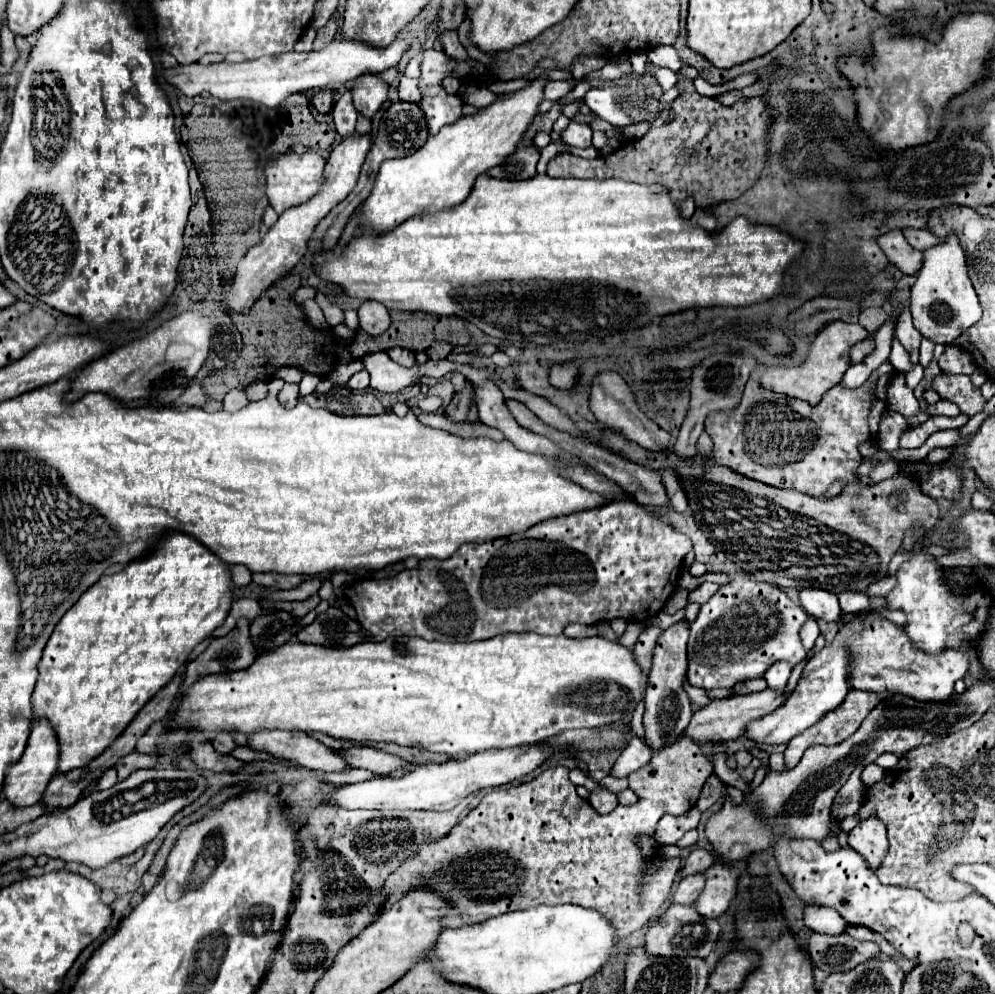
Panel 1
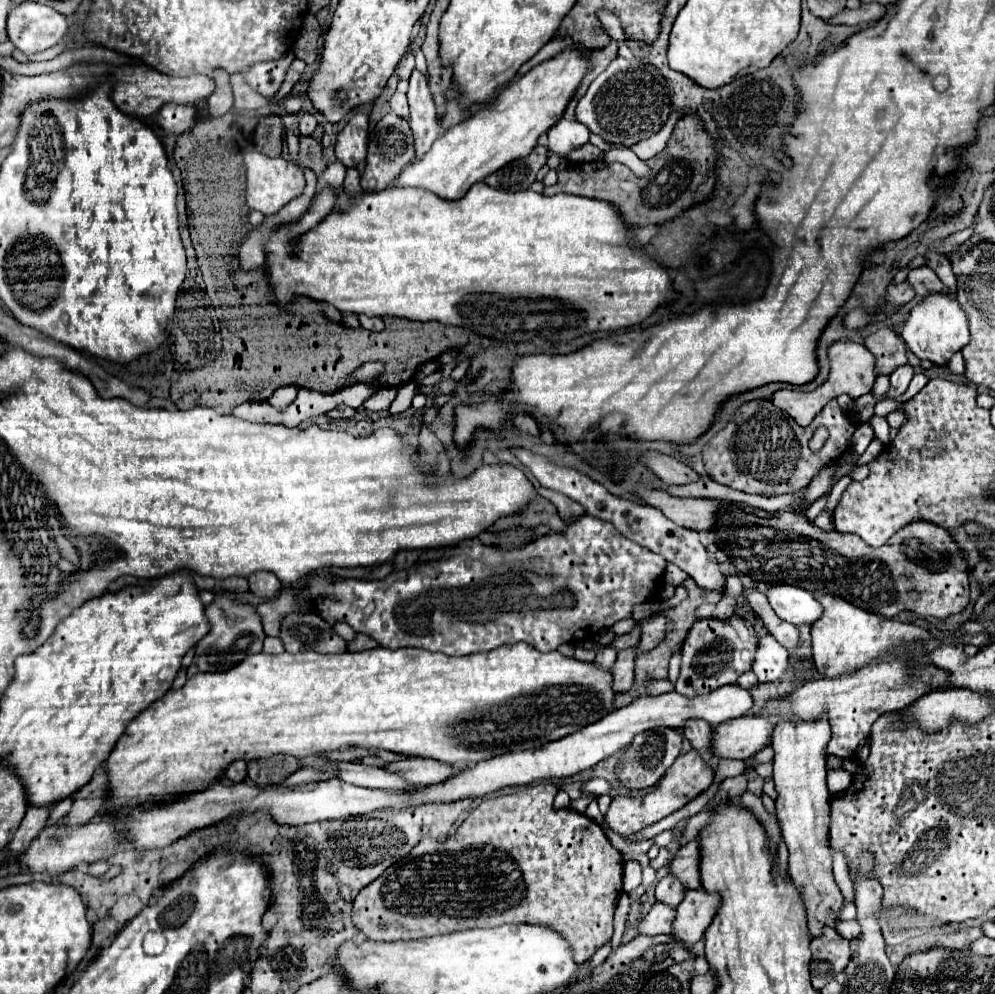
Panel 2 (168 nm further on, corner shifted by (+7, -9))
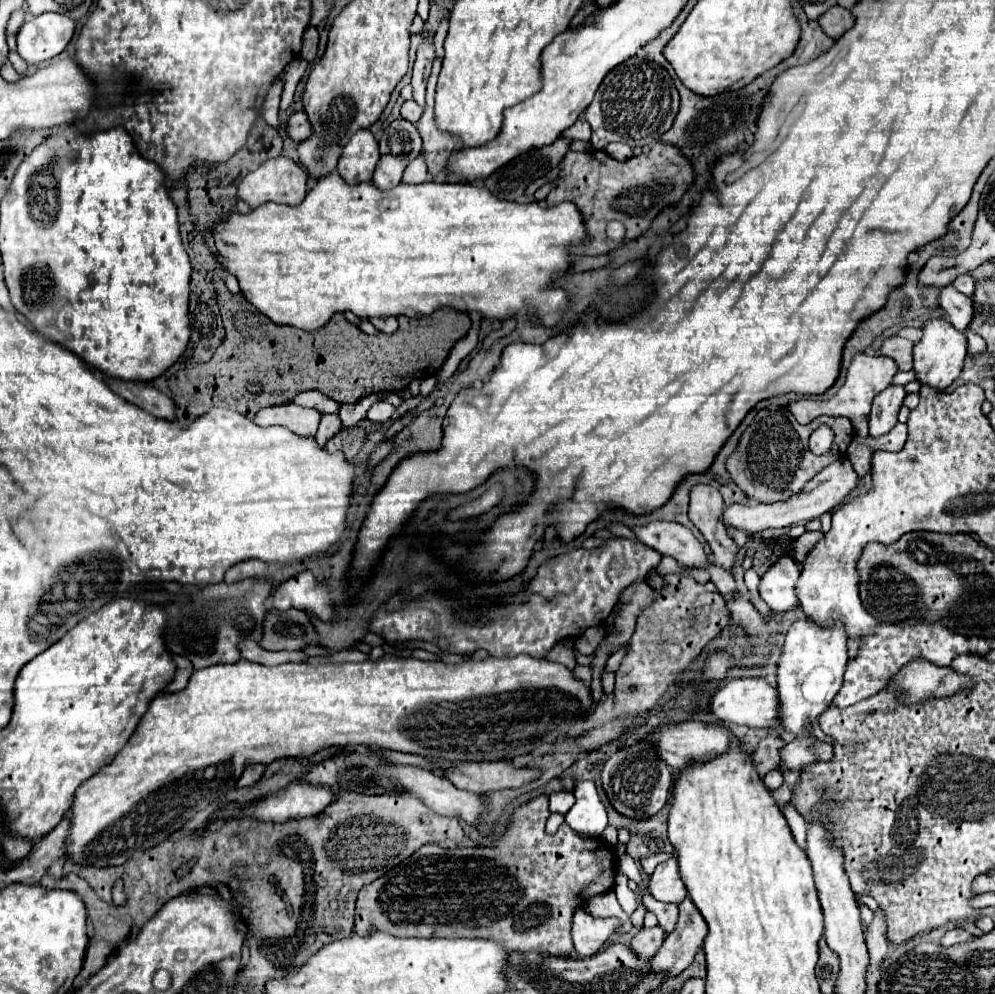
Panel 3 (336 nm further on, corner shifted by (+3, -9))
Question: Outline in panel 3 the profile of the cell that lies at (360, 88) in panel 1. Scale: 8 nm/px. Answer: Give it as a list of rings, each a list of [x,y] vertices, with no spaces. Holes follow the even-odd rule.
[[[361,129],[349,139],[347,147],[341,153],[337,169],[347,183],[355,185],[361,181],[371,181],[377,161],[379,161],[377,141],[369,129]]]

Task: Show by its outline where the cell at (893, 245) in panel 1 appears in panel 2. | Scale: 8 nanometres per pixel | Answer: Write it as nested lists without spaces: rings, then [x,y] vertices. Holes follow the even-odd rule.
[[[919,267],[919,269],[909,271],[907,281],[911,283],[911,287],[915,289],[915,293],[919,297],[931,295],[931,293],[947,293],[949,291],[949,287],[945,287],[929,267]]]

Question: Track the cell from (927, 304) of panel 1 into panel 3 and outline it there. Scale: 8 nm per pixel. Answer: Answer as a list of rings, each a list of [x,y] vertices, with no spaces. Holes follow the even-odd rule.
[[[943,317],[925,321],[923,337],[913,347],[913,357],[915,357],[915,367],[913,369],[917,371],[917,381],[921,381],[925,385],[931,385],[937,391],[949,387],[959,377],[965,355],[967,355],[967,337],[965,337],[963,331],[957,331]]]

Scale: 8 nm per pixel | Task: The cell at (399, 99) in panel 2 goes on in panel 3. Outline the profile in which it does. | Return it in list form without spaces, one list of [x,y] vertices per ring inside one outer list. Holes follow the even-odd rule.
[[[407,99],[407,101],[403,103],[403,107],[401,107],[401,117],[407,119],[407,121],[411,121],[413,125],[421,119],[421,113],[423,113],[423,109],[421,109],[413,99]]]

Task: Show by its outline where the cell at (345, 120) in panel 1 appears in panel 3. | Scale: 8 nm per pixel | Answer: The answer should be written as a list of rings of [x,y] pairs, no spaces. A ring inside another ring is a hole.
[[[331,171],[327,177],[319,179],[315,187],[307,193],[303,203],[299,205],[277,205],[277,203],[265,203],[257,209],[253,209],[249,215],[231,213],[223,223],[215,223],[213,229],[213,241],[215,241],[215,253],[221,255],[221,261],[229,273],[233,273],[239,279],[243,295],[253,303],[261,313],[265,313],[271,321],[279,325],[293,325],[303,331],[315,331],[317,327],[323,327],[333,313],[351,311],[361,319],[371,317],[425,317],[431,315],[437,309],[453,309],[457,313],[479,313],[483,319],[509,319],[519,317],[521,313],[527,313],[531,319],[537,319],[545,327],[557,325],[557,321],[563,317],[563,311],[569,307],[569,297],[563,287],[557,285],[557,279],[571,269],[571,249],[581,245],[581,239],[585,239],[585,223],[581,223],[581,211],[573,207],[573,203],[557,205],[557,207],[539,207],[533,203],[513,203],[513,201],[501,201],[497,199],[487,187],[477,185],[463,185],[463,183],[419,183],[419,185],[407,185],[399,183],[393,189],[377,189],[373,183],[357,183],[349,185],[341,179],[337,171]]]

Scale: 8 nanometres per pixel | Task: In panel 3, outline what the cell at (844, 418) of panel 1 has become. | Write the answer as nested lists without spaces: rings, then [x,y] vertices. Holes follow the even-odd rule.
[[[767,407],[761,409],[753,423],[745,429],[745,433],[739,439],[737,449],[727,457],[725,469],[729,471],[731,479],[739,485],[739,489],[753,501],[757,503],[775,503],[775,501],[785,501],[829,463],[835,459],[845,457],[845,451],[853,439],[853,425],[845,417],[817,417],[809,425],[797,423],[797,419],[791,415],[787,407]],[[819,425],[829,425],[835,431],[835,441],[833,447],[825,455],[813,455],[809,451],[809,435],[819,427]]]

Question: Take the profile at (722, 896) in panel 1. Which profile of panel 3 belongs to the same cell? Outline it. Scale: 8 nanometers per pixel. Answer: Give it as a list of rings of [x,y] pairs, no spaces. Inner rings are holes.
[[[685,897],[679,903],[679,921],[677,927],[665,937],[663,947],[653,957],[653,971],[667,971],[667,977],[673,977],[687,969],[695,953],[703,947],[707,935],[707,923],[699,909]]]

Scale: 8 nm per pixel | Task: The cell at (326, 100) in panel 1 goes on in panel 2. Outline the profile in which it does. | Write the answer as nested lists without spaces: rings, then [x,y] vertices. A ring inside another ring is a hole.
[[[305,113],[305,115],[299,119],[299,131],[301,131],[301,135],[311,135],[311,133],[315,131],[315,127],[317,127],[317,121],[315,121],[313,115]]]

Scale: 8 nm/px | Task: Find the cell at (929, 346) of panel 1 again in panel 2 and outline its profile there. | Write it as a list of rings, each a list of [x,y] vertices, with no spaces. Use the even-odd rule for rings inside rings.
[[[917,373],[917,375],[911,379],[909,389],[903,393],[903,399],[911,399],[911,397],[915,397],[915,395],[923,389],[923,385],[925,385],[927,381],[929,381],[929,379],[927,379],[923,373]]]

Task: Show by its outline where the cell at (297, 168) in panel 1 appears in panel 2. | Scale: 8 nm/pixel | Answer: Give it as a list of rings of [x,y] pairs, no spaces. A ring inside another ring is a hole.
[[[251,151],[245,155],[245,167],[247,167],[247,189],[245,189],[245,201],[249,209],[261,211],[263,215],[275,215],[281,207],[285,207],[291,199],[299,197],[305,187],[303,171],[283,157],[267,157],[263,153]]]

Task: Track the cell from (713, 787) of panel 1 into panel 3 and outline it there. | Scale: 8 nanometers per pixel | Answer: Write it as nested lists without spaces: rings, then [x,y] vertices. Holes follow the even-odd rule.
[[[765,737],[761,743],[759,743],[759,747],[757,747],[757,751],[753,753],[753,765],[755,765],[755,769],[759,771],[759,777],[763,779],[763,775],[767,773],[767,771],[771,771],[771,769],[785,769],[783,767],[783,763],[781,763],[781,759],[779,759],[779,749],[783,747],[785,743],[783,743],[783,739],[779,739],[779,737]]]

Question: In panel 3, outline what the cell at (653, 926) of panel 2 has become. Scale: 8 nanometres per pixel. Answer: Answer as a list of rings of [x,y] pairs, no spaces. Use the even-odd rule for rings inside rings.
[[[655,925],[655,927],[643,927],[631,941],[631,949],[641,955],[641,957],[653,957],[661,943],[665,939],[665,931],[661,931],[661,925]]]

